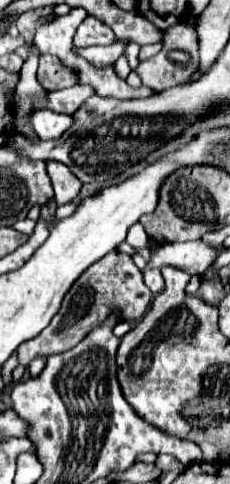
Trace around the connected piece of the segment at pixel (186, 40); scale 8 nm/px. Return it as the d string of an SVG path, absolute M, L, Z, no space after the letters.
M177 23L169 31L163 33L163 49L157 57L151 57L147 61L141 61L135 69L135 73L141 77L143 85L149 87L155 93L161 93L169 87L187 83L197 73L199 63L199 47L197 47L197 31L191 23Z

